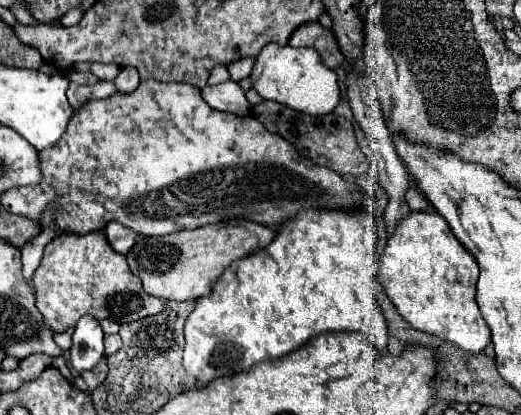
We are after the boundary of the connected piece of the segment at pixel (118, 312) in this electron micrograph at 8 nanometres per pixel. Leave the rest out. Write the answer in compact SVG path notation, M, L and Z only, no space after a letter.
M93 231L89 235L57 235L51 243L47 243L39 269L33 275L33 287L37 295L37 309L43 313L45 321L55 333L63 333L69 327L75 327L83 315L91 315L95 319L113 319L115 323L131 323L149 315L157 315L165 311L165 301L153 297L143 291L141 279L131 273L127 265L127 257L117 253L109 243L103 231Z

